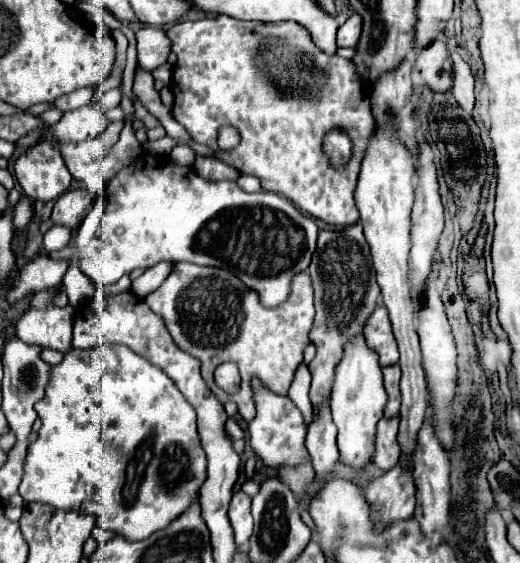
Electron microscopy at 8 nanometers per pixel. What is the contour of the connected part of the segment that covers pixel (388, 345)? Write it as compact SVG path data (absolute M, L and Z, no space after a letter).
M384 305L376 307L376 311L368 317L364 325L364 337L366 345L378 353L378 363L382 367L394 365L398 361L398 347Z

